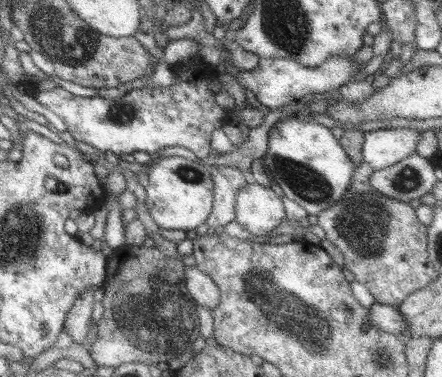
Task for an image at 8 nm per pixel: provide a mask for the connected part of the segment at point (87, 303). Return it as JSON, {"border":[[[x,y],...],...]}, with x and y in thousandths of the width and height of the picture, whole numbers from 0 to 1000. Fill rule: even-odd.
{"border":[[[217,764],[197,767],[156,828],[147,875],[165,899],[165,910],[188,912],[197,902],[199,886],[204,886],[213,806],[217,806],[215,769]]]}

